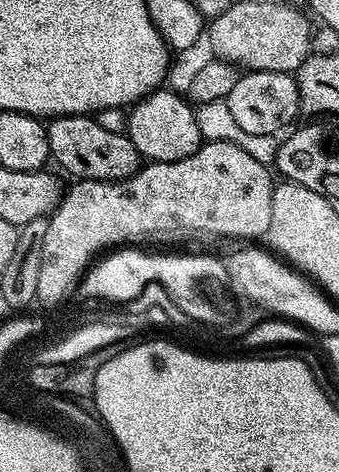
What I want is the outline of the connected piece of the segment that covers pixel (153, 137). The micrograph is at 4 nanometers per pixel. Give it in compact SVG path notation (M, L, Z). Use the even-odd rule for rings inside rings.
M161 87L131 106L126 136L130 143L134 143L145 162L174 163L178 159L194 155L194 151L200 149L202 138L198 131L196 109L181 94L180 97L171 93L168 87Z

